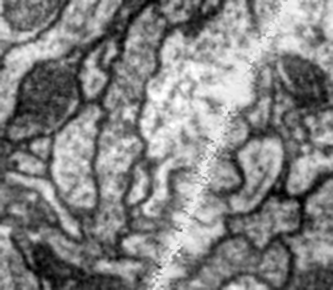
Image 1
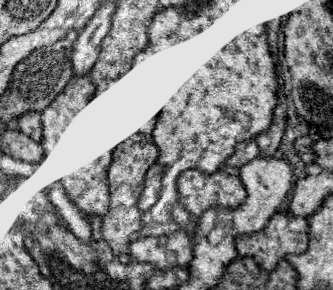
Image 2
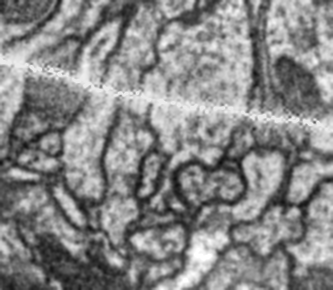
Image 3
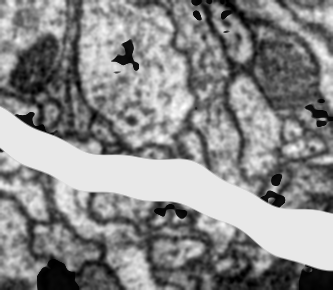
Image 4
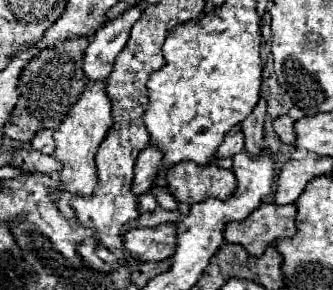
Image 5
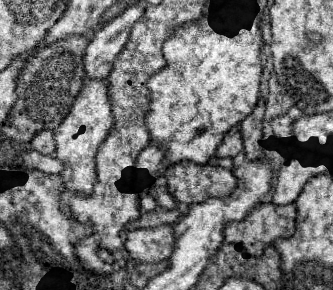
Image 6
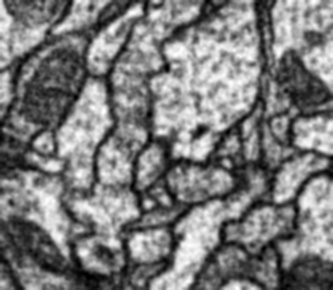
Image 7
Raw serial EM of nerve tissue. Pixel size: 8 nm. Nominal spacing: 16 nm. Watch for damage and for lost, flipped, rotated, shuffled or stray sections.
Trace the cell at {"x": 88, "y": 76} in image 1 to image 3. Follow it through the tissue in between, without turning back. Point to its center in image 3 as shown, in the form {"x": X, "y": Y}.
{"x": 91, "y": 66}

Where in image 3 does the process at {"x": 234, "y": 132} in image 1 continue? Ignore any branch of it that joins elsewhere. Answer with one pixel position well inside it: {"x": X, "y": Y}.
{"x": 244, "y": 142}

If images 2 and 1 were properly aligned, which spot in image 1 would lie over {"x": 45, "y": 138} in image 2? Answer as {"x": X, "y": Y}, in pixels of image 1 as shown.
{"x": 53, "y": 158}

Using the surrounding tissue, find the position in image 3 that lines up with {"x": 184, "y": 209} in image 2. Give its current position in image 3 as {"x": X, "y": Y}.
{"x": 184, "y": 202}

